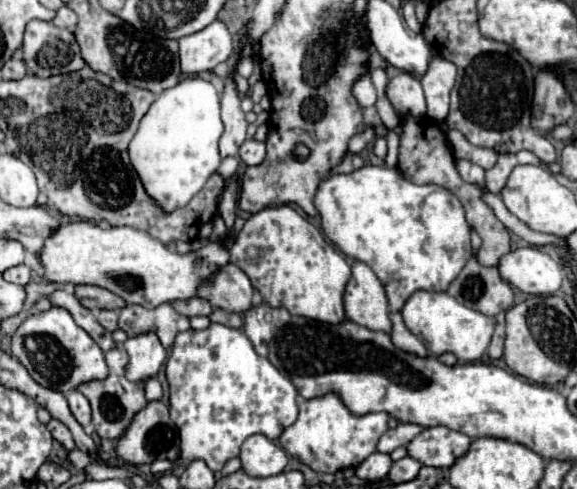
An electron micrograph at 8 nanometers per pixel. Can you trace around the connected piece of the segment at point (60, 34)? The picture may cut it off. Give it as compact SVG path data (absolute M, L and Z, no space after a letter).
M39 19L29 21L29 25L25 29L25 39L23 39L21 51L23 51L23 61L27 65L29 75L37 75L37 77L67 75L67 73L73 73L73 71L79 71L85 67L85 61L79 53L75 35L69 29L59 29L49 21L39 21Z

